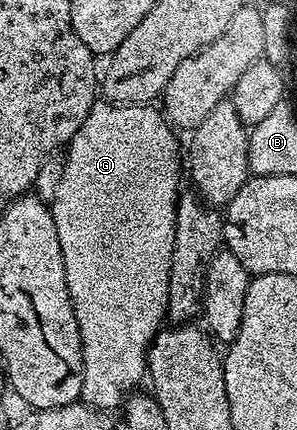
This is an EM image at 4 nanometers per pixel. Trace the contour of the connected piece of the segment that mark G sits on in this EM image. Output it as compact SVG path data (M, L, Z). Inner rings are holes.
M108 100L94 101L87 120L75 132L69 142L65 154L63 180L59 180L59 189L55 192L55 200L51 204L55 228L59 232L59 248L63 252L63 268L67 276L67 292L71 296L71 304L75 312L75 320L81 337L81 355L85 371L81 385L81 398L94 408L120 407L133 386L147 374L147 355L153 345L153 337L162 329L169 308L169 273L171 272L171 252L175 244L175 216L177 215L177 200L181 178L183 182L183 154L177 151L177 138L174 127L167 121L160 109L152 110L149 104L140 106L118 106Z

